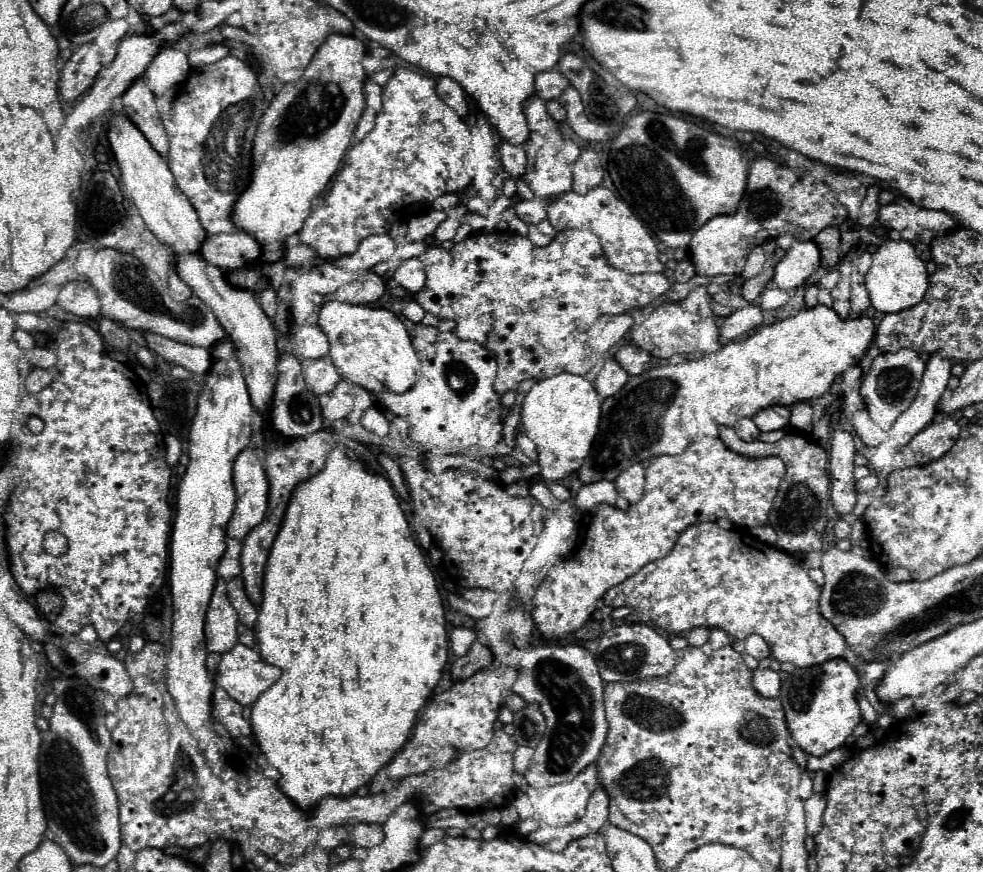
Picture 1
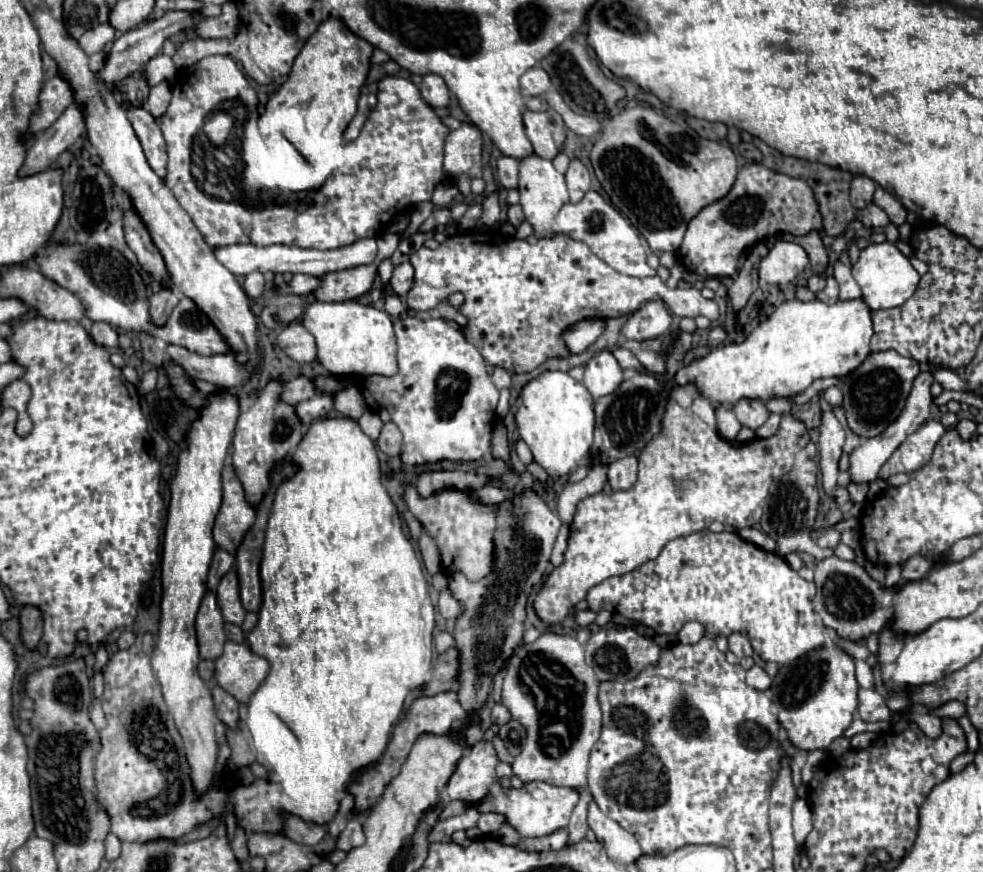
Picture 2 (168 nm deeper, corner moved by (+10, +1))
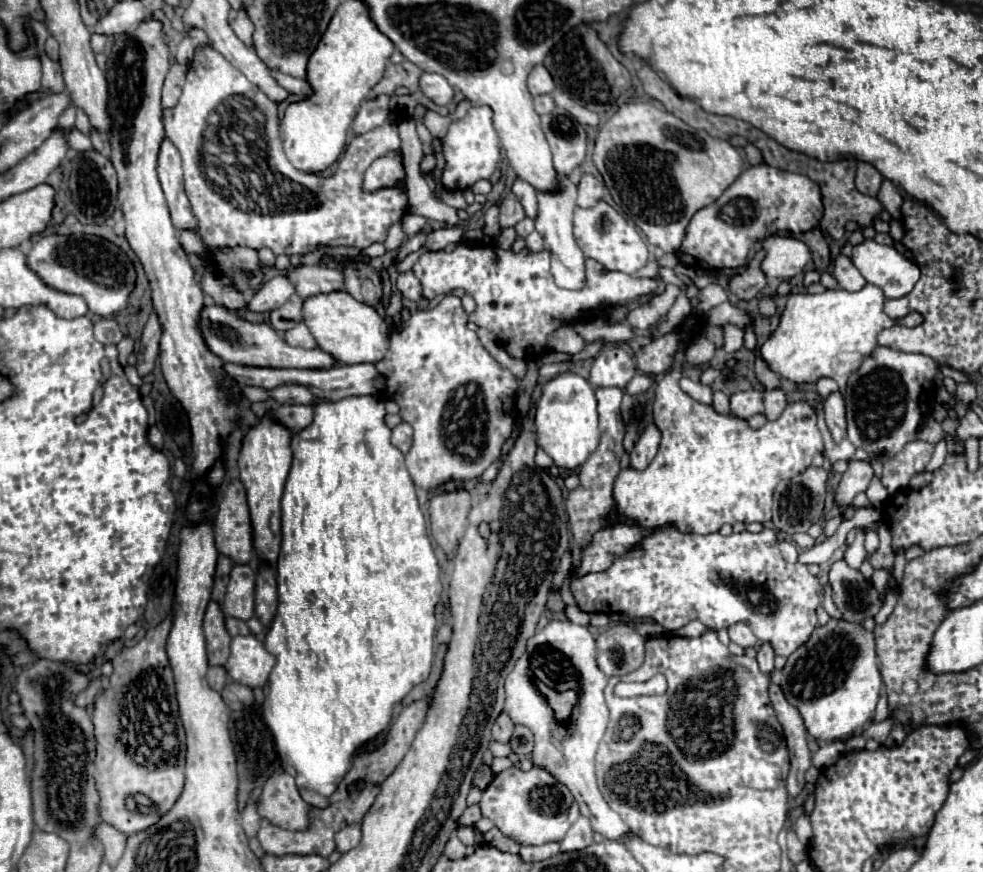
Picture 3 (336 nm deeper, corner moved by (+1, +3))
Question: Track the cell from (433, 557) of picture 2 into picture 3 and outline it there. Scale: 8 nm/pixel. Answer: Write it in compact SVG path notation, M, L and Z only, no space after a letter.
M467 490L445 492L433 496L429 502L431 534L449 558L455 556L455 548L467 528L467 514L471 510L471 496Z

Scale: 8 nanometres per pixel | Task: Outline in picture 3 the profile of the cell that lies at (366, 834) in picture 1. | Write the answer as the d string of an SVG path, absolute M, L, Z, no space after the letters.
M351 824L351 826L345 826L343 830L339 830L335 834L335 844L337 844L337 850L339 852L349 852L351 848L355 848L361 840L361 826L359 824Z

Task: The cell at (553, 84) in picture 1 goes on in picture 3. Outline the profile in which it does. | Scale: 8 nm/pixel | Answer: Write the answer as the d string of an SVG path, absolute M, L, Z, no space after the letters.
M539 64L539 66L535 66L531 70L531 74L527 78L527 86L529 86L529 92L533 96L537 96L537 94L549 94L555 88L553 78L551 78L551 74L547 72L547 68L543 64Z

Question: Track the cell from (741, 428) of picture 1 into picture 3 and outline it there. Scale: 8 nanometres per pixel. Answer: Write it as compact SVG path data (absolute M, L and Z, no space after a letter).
M719 390L713 392L713 404L711 406L717 412L721 412L721 414L731 414L731 410L729 410L729 398L723 392L719 392Z

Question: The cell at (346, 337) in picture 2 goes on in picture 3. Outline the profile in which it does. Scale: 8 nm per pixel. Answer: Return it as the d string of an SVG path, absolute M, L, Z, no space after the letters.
M345 290L327 292L309 296L303 302L303 322L315 336L315 342L321 350L335 356L341 364L359 364L359 362L379 362L387 348L387 334L391 330L389 322L377 314L375 308L367 304L359 304Z

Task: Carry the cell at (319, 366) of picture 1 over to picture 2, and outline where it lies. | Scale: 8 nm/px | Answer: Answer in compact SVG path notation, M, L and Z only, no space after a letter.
M298 376L290 382L284 384L284 390L282 390L282 400L284 402L290 402L292 406L296 406L298 402L304 402L304 400L310 400L318 394L318 386L312 378L308 376Z

